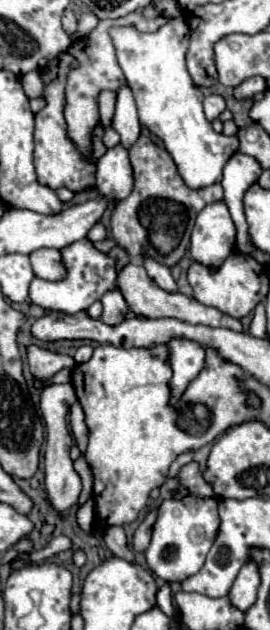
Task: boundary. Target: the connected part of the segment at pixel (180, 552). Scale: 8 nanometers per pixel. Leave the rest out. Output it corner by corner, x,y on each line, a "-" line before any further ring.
189,463
179,471
177,477
181,479
181,485
167,501
161,503
157,523
153,525
151,545
145,551
149,569
169,583
185,581
203,567
205,555
209,553
219,529
217,497
211,485
203,479
201,467
197,463

